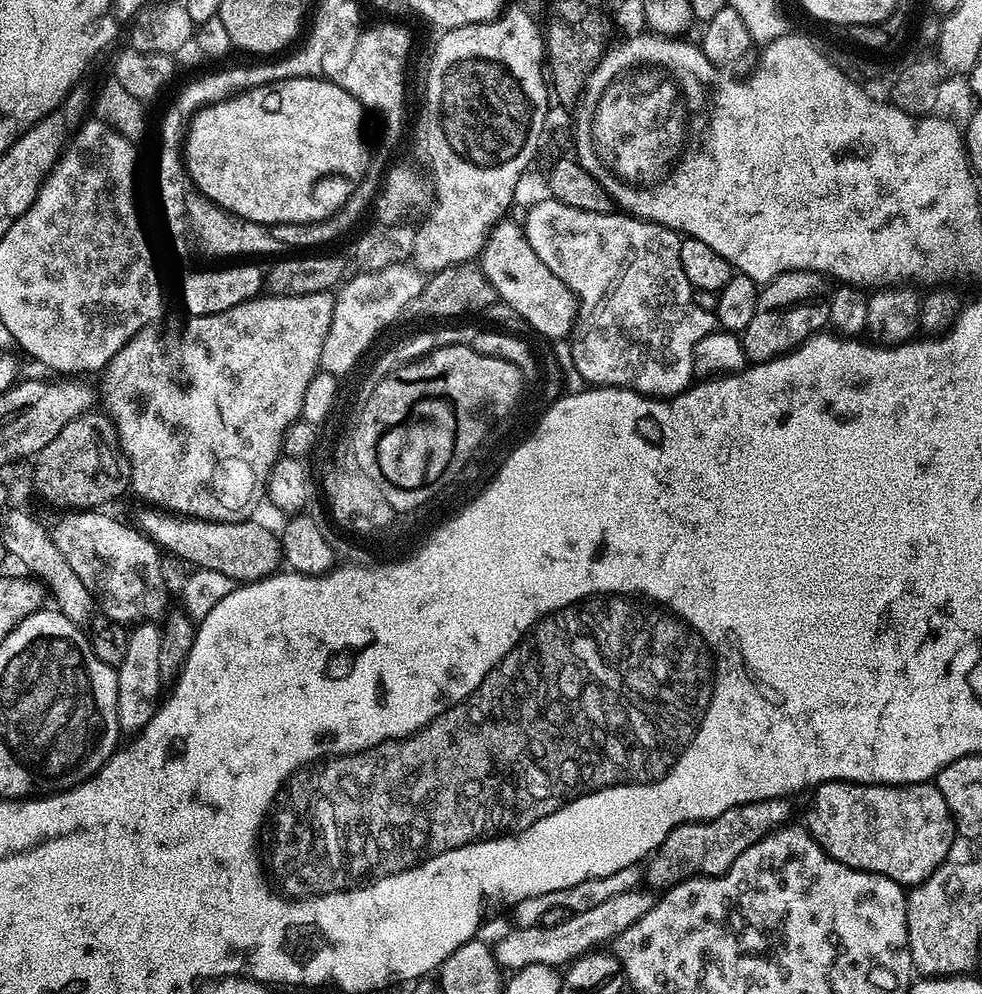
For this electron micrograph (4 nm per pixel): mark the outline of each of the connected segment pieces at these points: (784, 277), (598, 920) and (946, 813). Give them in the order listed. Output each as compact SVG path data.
M784 272L759 289L754 314L740 336L744 359L748 362L774 360L803 344L826 320L825 277L818 272Z
M629 890L622 894L614 894L614 898L596 900L593 908L584 908L581 912L573 914L569 920L561 924L549 923L549 928L537 926L534 928L513 927L501 941L494 946L496 961L501 969L515 970L525 968L531 964L550 964L564 966L569 962L585 955L590 949L602 940L613 941L615 937L634 924L642 916L651 910L654 896L651 891L635 892Z
M827 780L824 784L817 784L811 793L812 805L808 808L808 821L806 827L808 833L818 842L818 846L830 858L834 858L838 862L842 862L851 868L857 868L863 872L877 872L886 878L890 878L894 882L898 882L901 886L915 886L929 876L932 871L945 863L949 859L948 851L952 848L952 839L957 839L958 833L956 825L952 823L952 815L946 806L946 798L942 798L942 794L937 790L935 783L925 782L923 784L906 784L899 782L853 782L850 780Z

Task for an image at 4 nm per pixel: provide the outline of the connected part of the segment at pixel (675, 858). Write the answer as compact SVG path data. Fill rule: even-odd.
M787 799L778 800L759 800L756 804L744 804L740 808L731 808L722 814L718 814L713 820L693 820L687 824L680 824L661 842L660 847L647 857L646 863L642 868L642 880L649 889L667 890L675 884L680 884L684 880L691 880L694 876L721 876L750 845L767 835L773 828L784 826L788 820Z

